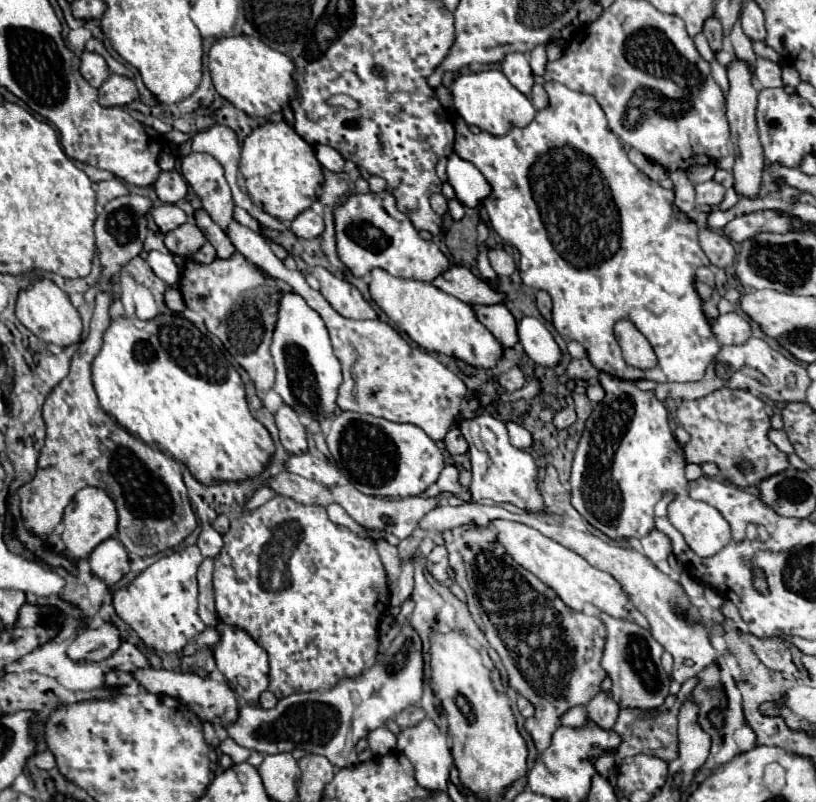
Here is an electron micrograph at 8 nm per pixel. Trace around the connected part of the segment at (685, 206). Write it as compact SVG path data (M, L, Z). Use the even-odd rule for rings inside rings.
M673 172L673 190L675 190L675 206L683 212L689 214L695 208L695 186L693 182L681 174L681 172Z

